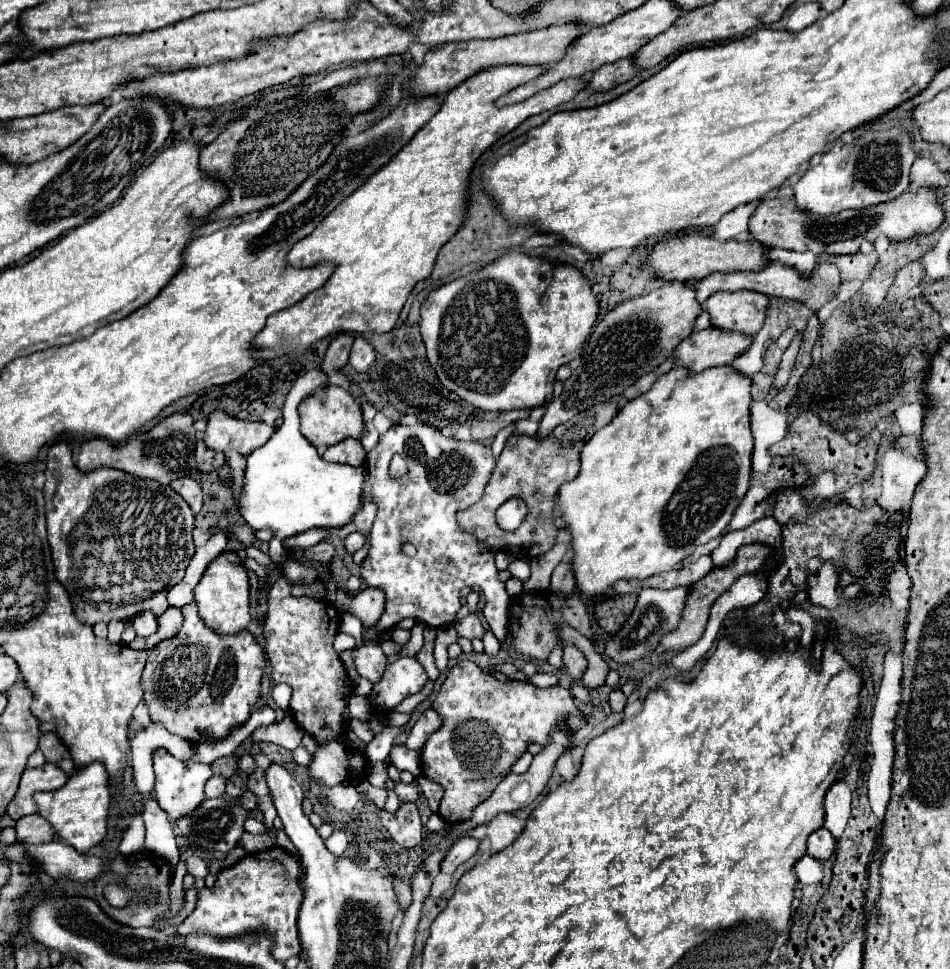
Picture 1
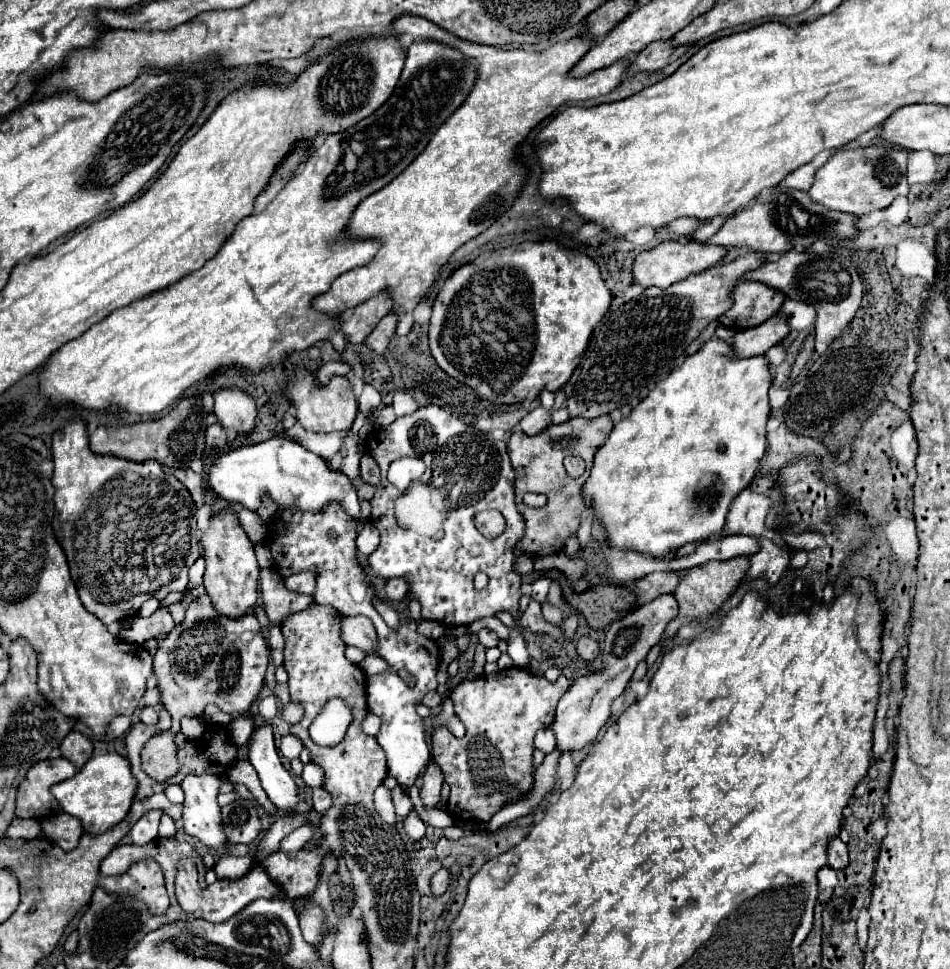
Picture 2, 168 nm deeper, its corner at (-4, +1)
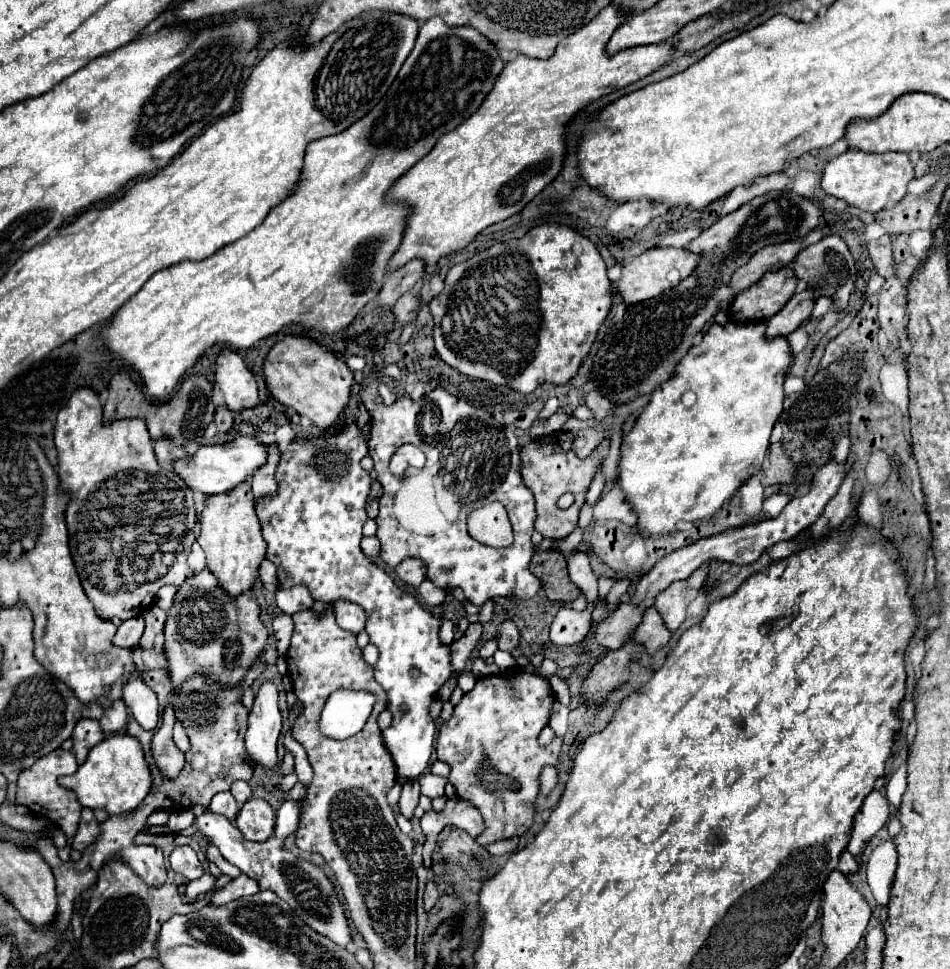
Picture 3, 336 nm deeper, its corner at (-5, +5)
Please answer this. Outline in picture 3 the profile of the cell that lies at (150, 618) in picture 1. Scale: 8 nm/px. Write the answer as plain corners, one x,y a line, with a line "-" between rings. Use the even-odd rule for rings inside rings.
134,617
128,621
122,621
122,625
118,627
112,643
118,647
126,647
126,649
134,649
138,647
138,641
144,633
144,619
142,617

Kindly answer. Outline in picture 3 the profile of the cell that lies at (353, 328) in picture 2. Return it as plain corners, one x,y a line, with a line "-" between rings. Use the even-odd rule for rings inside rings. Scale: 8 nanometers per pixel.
412,259
404,267
400,267
398,271
390,273
384,281
382,291
380,291
378,305
384,309
394,307
396,299
400,299
406,291
412,291
414,287
418,287
424,273
426,273
426,265
422,259

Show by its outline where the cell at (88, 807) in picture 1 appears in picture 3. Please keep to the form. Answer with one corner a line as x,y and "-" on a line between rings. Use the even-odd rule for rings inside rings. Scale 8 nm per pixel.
126,733
110,735
102,739
88,755
86,763
78,767
74,775
60,777
58,783
76,791
78,801
90,809
106,809
110,815
136,809
152,787
152,773
144,757
142,743
136,737

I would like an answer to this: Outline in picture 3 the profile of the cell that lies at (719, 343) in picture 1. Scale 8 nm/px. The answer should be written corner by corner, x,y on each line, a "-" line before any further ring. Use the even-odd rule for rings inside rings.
812,289
796,293
782,311
778,311
774,317
768,319
768,329
766,329
768,339
786,337
794,329
798,329
812,315
814,301
816,301
816,295

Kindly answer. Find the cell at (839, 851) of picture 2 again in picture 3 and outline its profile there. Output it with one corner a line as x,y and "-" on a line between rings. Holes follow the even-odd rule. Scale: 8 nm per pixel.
848,851
842,853
840,863
838,863
838,871
844,873
844,875
850,875
850,873
856,873
858,871
858,863
854,861
854,857

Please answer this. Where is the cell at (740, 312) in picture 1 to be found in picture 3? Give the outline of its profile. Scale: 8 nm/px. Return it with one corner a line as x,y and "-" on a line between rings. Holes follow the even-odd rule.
790,267
766,273
758,283
744,289
730,305
730,317
738,323
758,323
776,315
796,291
796,275

